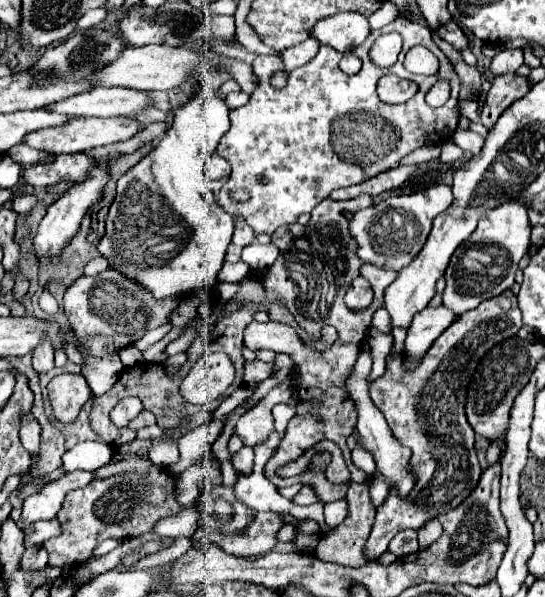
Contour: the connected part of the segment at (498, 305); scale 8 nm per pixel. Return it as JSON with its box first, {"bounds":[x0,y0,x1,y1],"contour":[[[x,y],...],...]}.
{"bounds":[366,290,522,562],"contour":[[[506,290],[492,300],[484,300],[480,308],[460,314],[432,344],[428,356],[424,356],[424,364],[420,364],[412,376],[404,376],[404,384],[398,382],[400,354],[388,356],[388,372],[372,382],[370,396],[376,408],[384,414],[396,440],[412,450],[408,468],[416,476],[416,484],[406,496],[400,496],[396,488],[392,488],[384,504],[378,508],[372,534],[366,542],[368,560],[374,562],[388,548],[388,542],[396,536],[396,532],[404,528],[420,530],[442,512],[462,504],[478,486],[482,470],[476,460],[474,430],[466,420],[468,384],[488,350],[508,338],[514,338],[520,328],[522,320],[516,294]]]}

